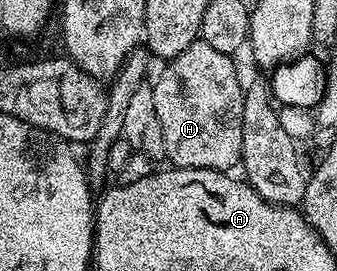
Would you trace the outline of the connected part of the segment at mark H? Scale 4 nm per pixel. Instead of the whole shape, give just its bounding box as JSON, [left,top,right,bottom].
[152,41,244,171]

